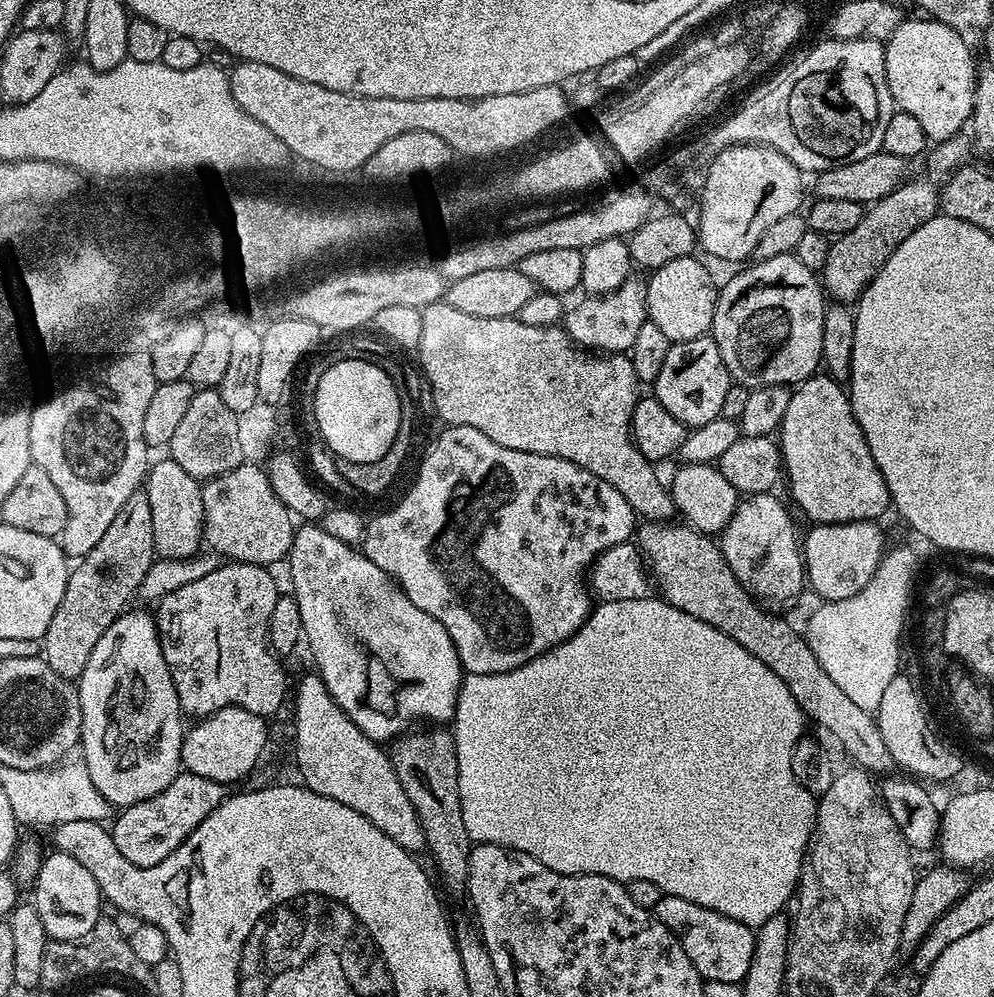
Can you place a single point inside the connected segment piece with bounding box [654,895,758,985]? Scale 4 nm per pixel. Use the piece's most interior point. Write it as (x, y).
(721, 948)

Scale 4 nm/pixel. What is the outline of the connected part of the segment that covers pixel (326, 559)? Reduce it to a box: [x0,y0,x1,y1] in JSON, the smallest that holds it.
[287,522,462,742]

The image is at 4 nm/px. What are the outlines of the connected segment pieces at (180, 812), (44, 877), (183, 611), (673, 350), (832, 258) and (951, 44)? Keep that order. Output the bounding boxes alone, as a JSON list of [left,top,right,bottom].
[[110,771,226,868],[34,851,102,940],[154,562,290,718],[654,335,733,429],[822,180,938,303],[884,19,978,142]]

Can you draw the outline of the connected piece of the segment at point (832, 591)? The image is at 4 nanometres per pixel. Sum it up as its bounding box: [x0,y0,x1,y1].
[802,520,884,601]

